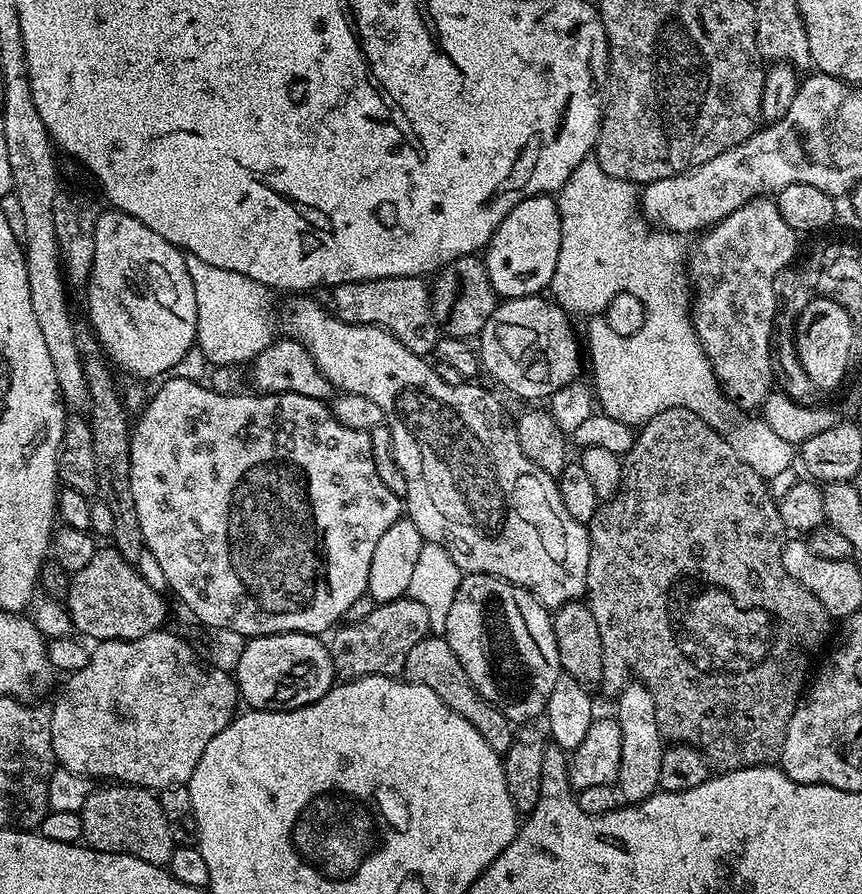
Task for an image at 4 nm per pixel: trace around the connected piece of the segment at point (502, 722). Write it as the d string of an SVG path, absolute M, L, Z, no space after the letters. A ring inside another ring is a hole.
M443 635L424 636L422 642L418 642L414 650L410 650L402 676L412 684L430 686L430 690L434 690L434 694L438 694L438 698L442 698L442 702L446 702L446 706L454 710L454 714L462 714L462 718L466 718L466 722L470 722L470 726L474 726L474 730L478 730L478 734L486 738L490 750L503 754L512 745L513 721L507 720L493 704L482 698L482 694L478 694L478 690L474 690L474 682L470 682L466 670L462 670L462 662L458 662L458 654L450 650Z

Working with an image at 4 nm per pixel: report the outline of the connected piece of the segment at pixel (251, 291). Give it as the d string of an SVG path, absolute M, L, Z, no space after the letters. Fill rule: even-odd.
M189 252L184 253L186 274L194 282L194 302L198 310L195 347L216 368L247 365L274 339L273 293L265 286L218 266L210 266Z

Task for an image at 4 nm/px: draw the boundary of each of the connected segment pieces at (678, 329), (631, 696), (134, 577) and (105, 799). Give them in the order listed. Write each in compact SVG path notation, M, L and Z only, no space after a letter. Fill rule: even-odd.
M589 158L581 162L574 170L574 174L570 174L570 178L566 178L564 185L560 187L558 195L555 197L558 206L558 214L562 222L562 246L558 250L558 266L554 266L554 278L550 285L550 296L553 301L560 305L568 314L573 312L596 312L603 313L608 307L608 303L618 294L634 294L634 298L638 298L638 302L642 302L642 306L646 310L646 322L642 322L642 330L638 330L638 334L630 334L629 336L605 335L605 340L596 340L593 342L590 352L592 354L592 380L594 385L594 396L598 401L599 411L604 412L610 418L618 418L618 422L626 422L633 426L639 426L647 422L650 418L654 418L654 414L662 414L662 410L670 410L671 408L685 408L694 414L698 414L702 419L716 429L721 434L726 434L730 446L738 454L738 458L742 458L742 462L746 462L750 466L750 470L754 470L760 476L771 478L771 476L780 476L788 467L791 466L792 460L797 459L798 452L793 444L778 438L778 434L774 434L774 430L770 430L770 426L766 426L766 422L762 418L756 420L736 420L732 424L733 405L727 396L724 395L724 389L720 386L720 381L716 379L712 364L708 361L708 355L704 352L700 340L692 331L692 318L690 315L690 285L686 279L686 244L684 244L679 235L674 232L665 232L657 230L649 225L644 219L640 205L638 203L637 185L631 184L628 180L615 180L610 174L606 174L606 170L602 170L602 166L594 158Z
M629 682L615 697L616 712L614 718L622 730L622 762L618 766L618 778L615 787L628 804L639 804L650 798L659 789L659 774L662 756L666 749L666 740L658 726L654 710L654 698L648 687L642 682Z
M101 547L90 558L90 563L82 570L71 573L68 584L68 602L66 609L72 617L73 626L77 633L85 632L92 642L106 640L137 640L151 632L161 631L165 627L164 619L168 616L168 604L165 593L154 590L146 578L140 576L139 568L126 562L122 554L116 552L115 547Z
M109 783L108 788L93 787L80 807L83 843L96 852L113 852L166 866L173 850L170 826L166 814L162 814L159 795L151 788L139 788L137 784Z

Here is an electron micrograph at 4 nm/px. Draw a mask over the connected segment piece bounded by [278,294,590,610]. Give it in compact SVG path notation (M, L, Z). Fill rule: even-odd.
M308 294L289 295L285 299L288 301L285 302L284 309L281 312L279 309L278 312L279 327L280 324L284 327L283 335L287 339L297 340L311 354L318 370L332 383L333 389L362 394L362 398L372 399L382 409L382 414L390 429L394 462L398 462L398 470L402 470L402 478L406 478L406 491L403 495L406 501L406 516L414 522L414 526L418 526L425 541L446 549L450 558L454 558L454 562L460 567L461 573L477 572L516 584L519 588L525 588L542 607L549 610L560 608L571 600L580 600L586 592L586 570L590 562L588 529L574 518L570 518L566 506L562 506L559 483L550 474L546 474L546 470L538 470L538 466L534 466L534 462L530 462L530 458L522 454L522 446L518 446L518 434L513 417L511 415L508 417L508 412L500 405L499 398L494 393L472 384L476 382L465 382L459 384L457 388L450 386L450 382L442 382L442 378L438 378L435 367L431 363L428 365L429 361L425 357L406 350L406 346L402 346L402 342L394 339L385 328L379 328L373 324L347 324L345 320L337 318L325 305L324 309L318 301L311 300L310 297L311 295Z

